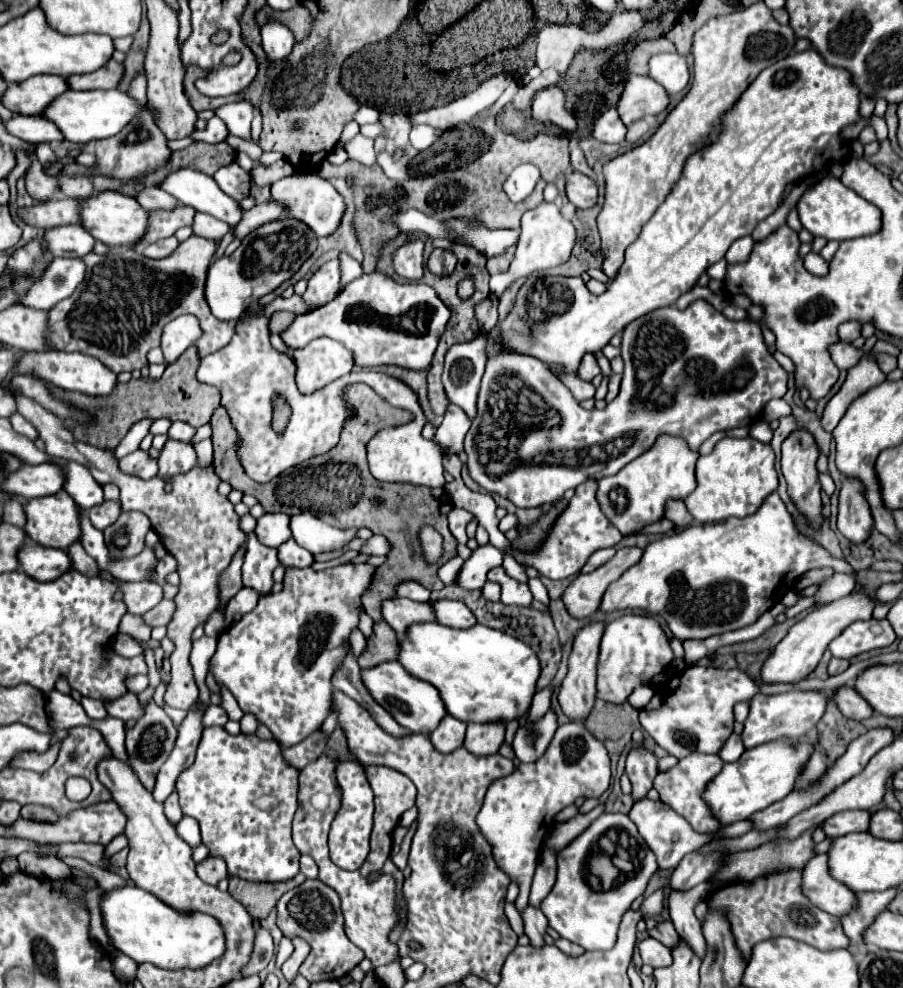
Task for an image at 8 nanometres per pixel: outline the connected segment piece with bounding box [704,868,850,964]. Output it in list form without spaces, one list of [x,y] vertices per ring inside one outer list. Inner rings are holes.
[[[778,870],[766,876],[758,876],[752,884],[728,884],[722,890],[712,890],[706,894],[704,902],[710,910],[722,910],[730,922],[732,934],[736,938],[736,948],[742,960],[748,964],[752,948],[758,942],[788,936],[810,944],[818,950],[840,950],[848,948],[850,942],[840,930],[840,918],[816,908],[802,890],[802,870]]]

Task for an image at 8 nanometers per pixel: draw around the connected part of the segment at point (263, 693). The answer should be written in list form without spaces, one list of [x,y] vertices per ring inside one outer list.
[[[344,564],[316,572],[312,568],[284,566],[282,590],[258,600],[258,606],[244,614],[234,626],[226,628],[218,638],[218,648],[210,658],[208,672],[214,680],[226,686],[244,714],[254,714],[256,720],[274,734],[282,748],[292,748],[316,732],[332,708],[332,676],[342,666],[350,650],[350,634],[358,628],[362,612],[362,596],[368,592],[376,566]]]

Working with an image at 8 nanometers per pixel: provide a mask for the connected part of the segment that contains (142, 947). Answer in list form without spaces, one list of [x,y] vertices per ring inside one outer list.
[[[138,886],[106,892],[100,910],[114,946],[140,964],[150,962],[164,970],[202,970],[226,952],[224,926],[214,916],[180,912]]]

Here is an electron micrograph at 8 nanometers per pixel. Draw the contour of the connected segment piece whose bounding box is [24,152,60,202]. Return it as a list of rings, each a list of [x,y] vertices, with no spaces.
[[[30,152],[30,160],[32,160],[32,164],[26,170],[26,174],[24,174],[26,190],[28,190],[32,200],[48,202],[48,200],[52,200],[60,192],[60,182],[58,182],[58,178],[48,176],[42,170],[42,164],[36,160],[36,154]]]

